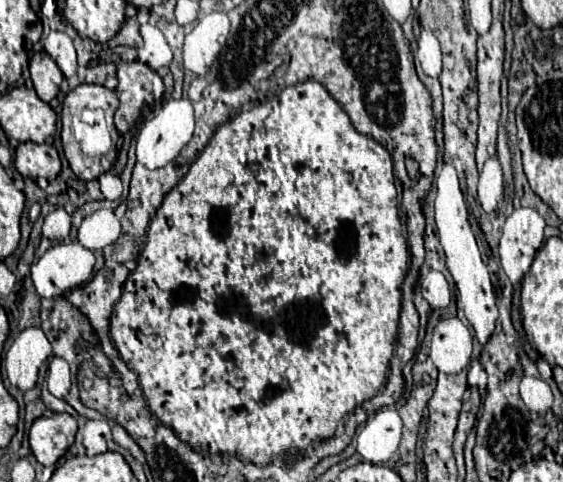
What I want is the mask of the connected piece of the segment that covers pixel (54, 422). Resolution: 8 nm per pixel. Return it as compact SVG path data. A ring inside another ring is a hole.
M53 414L49 418L37 418L29 430L31 452L43 466L53 466L65 450L73 444L77 422L69 414ZM57 436L67 440L67 446L57 446Z

